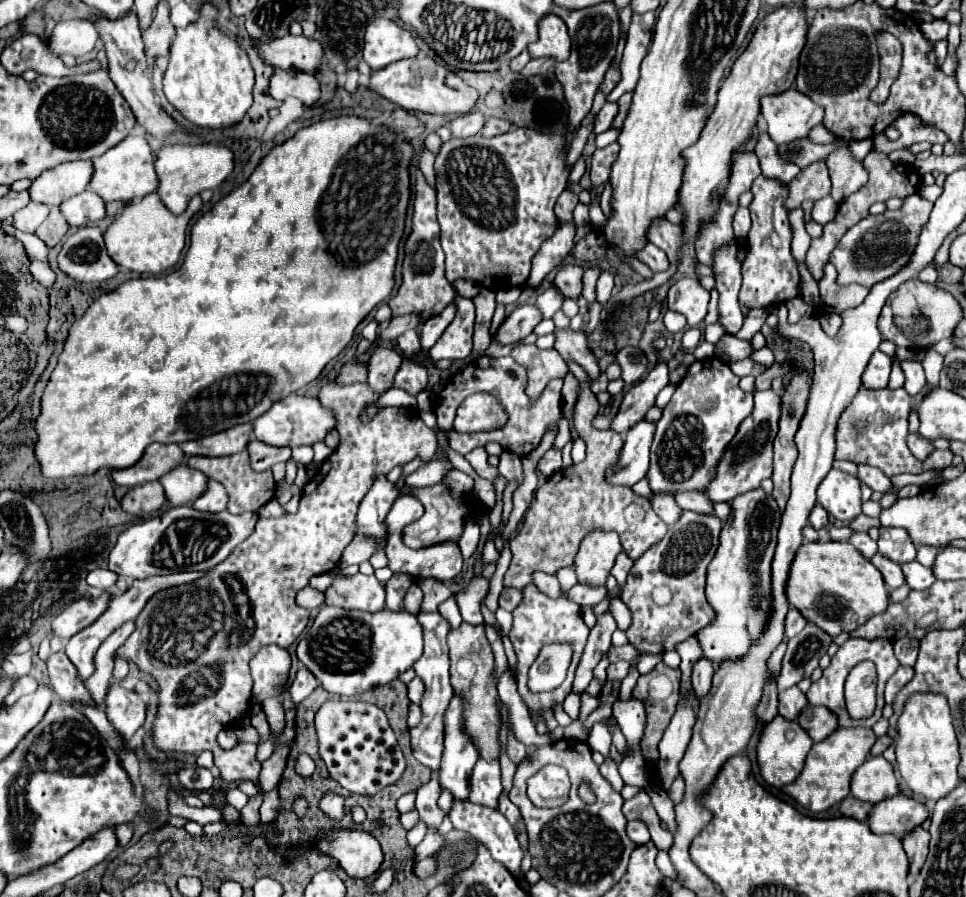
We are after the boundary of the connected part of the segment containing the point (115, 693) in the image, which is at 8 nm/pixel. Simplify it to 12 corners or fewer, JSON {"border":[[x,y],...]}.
{"border":[[110,686],[106,716],[124,738],[146,720],[134,690]]}

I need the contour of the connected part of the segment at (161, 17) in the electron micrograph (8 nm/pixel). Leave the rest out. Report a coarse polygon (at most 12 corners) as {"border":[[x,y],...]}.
{"border":[[166,2],[154,10],[154,20],[142,32],[148,58],[168,56],[174,26]]}

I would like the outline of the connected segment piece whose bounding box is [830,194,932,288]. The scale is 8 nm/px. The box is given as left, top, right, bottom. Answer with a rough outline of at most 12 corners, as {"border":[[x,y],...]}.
{"border":[[932,202],[852,226],[830,258],[838,284],[872,288],[912,258]]}

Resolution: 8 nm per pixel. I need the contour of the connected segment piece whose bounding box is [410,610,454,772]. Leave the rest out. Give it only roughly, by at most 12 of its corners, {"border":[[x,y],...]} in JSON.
{"border":[[420,612],[424,654],[422,720],[410,730],[414,758],[432,772],[444,752],[444,710],[452,700],[440,612]]}

